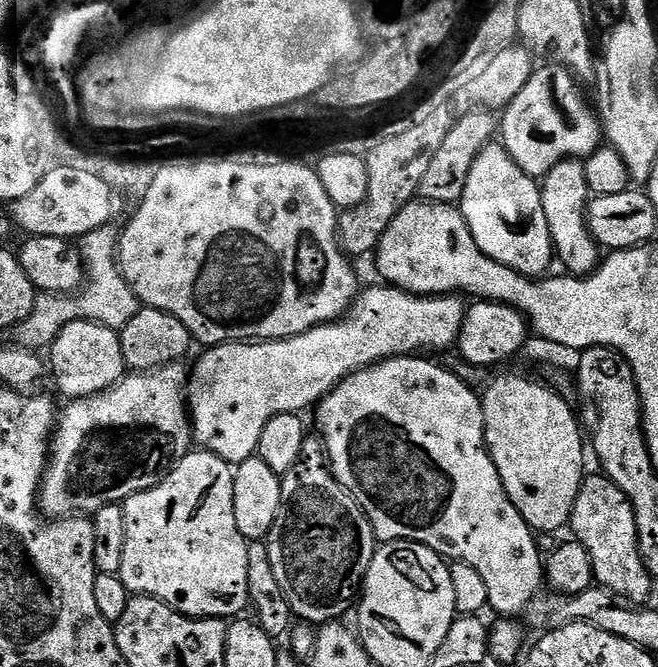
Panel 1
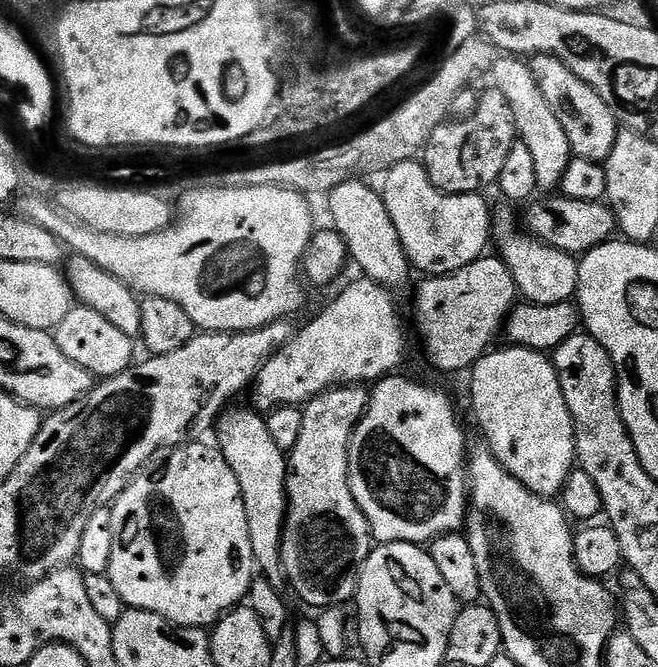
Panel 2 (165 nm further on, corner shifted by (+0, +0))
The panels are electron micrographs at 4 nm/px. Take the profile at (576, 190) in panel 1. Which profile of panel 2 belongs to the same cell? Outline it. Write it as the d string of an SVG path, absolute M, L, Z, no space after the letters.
M504 54L492 65L491 76L491 83L498 90L502 90L502 95L514 114L514 126L519 143L524 144L534 158L534 178L537 189L544 194L555 193L566 174L566 166L570 166L574 157L570 138L566 138L566 130L562 130L562 122L558 122L538 82L534 82L531 63L525 62L521 57Z

